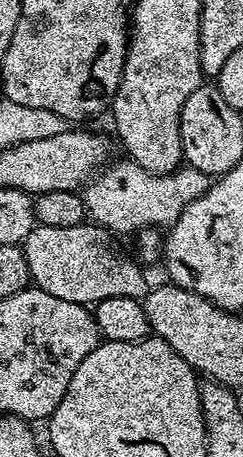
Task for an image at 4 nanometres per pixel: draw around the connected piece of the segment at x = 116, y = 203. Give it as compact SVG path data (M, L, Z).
M132 160L124 161L115 163L106 174L98 173L95 180L88 183L83 194L86 215L96 225L104 227L117 236L120 234L133 236L142 230L168 227L184 212L187 204L191 204L196 198L203 196L211 185L210 179L206 175L200 174L198 170L192 168L178 168L171 174L152 174L136 166Z

